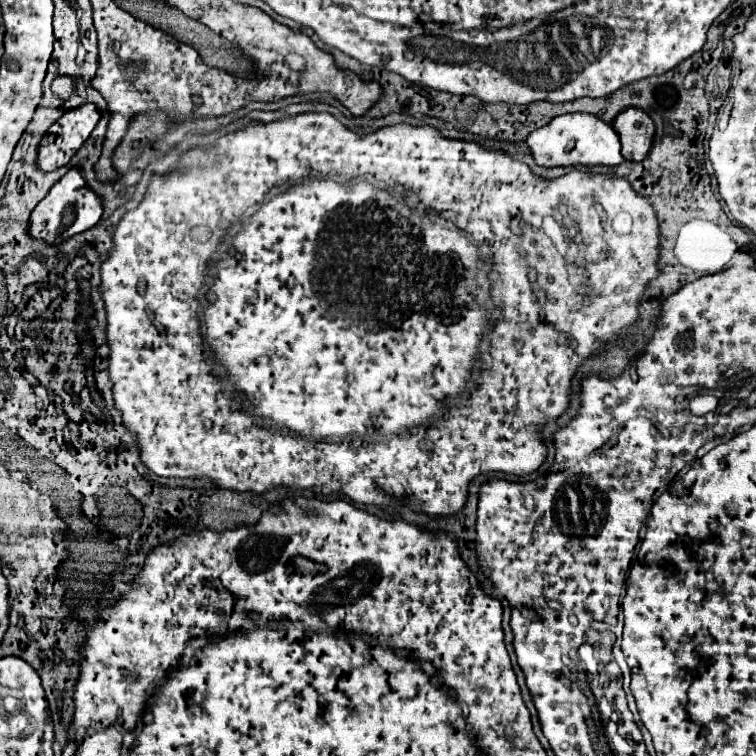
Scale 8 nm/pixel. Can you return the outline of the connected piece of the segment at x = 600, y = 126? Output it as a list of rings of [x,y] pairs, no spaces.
[[[573,112],[555,116],[543,128],[537,128],[527,136],[527,146],[535,156],[539,166],[569,166],[569,164],[621,164],[621,144],[619,134],[611,128],[611,124],[599,120],[595,114]]]

